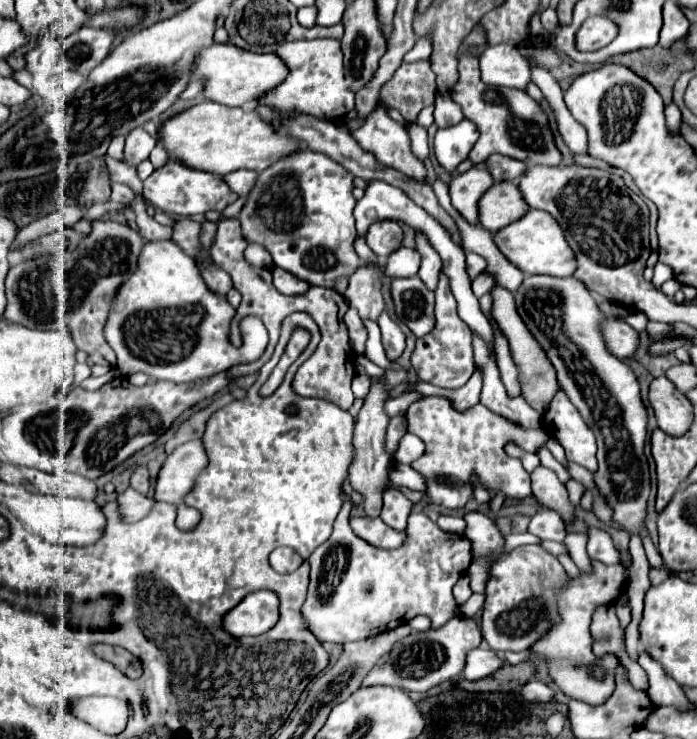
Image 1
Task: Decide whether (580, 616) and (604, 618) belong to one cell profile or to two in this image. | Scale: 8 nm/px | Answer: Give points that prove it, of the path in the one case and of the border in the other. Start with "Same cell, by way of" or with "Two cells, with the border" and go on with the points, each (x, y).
Two cells, with the border (615, 603), (601, 605), (598, 609), (595, 609), (595, 614), (593, 615), (592, 623), (590, 626), (590, 632), (593, 636), (592, 645)

